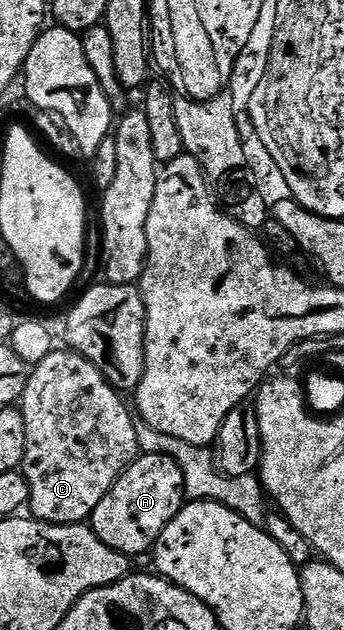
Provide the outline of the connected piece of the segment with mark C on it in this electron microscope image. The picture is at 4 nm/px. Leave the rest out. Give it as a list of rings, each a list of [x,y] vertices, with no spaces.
[[[55,349],[51,352],[47,359],[42,359],[41,363],[33,366],[28,383],[25,385],[24,395],[18,403],[19,412],[24,419],[25,425],[25,453],[22,460],[21,473],[25,476],[25,481],[29,487],[28,506],[31,516],[37,518],[38,521],[60,523],[61,525],[81,524],[89,520],[91,514],[94,513],[101,499],[118,481],[120,474],[140,455],[139,437],[136,435],[135,418],[133,412],[130,411],[124,403],[123,397],[119,390],[110,385],[102,372],[88,359],[84,359],[82,355],[71,349]]]

